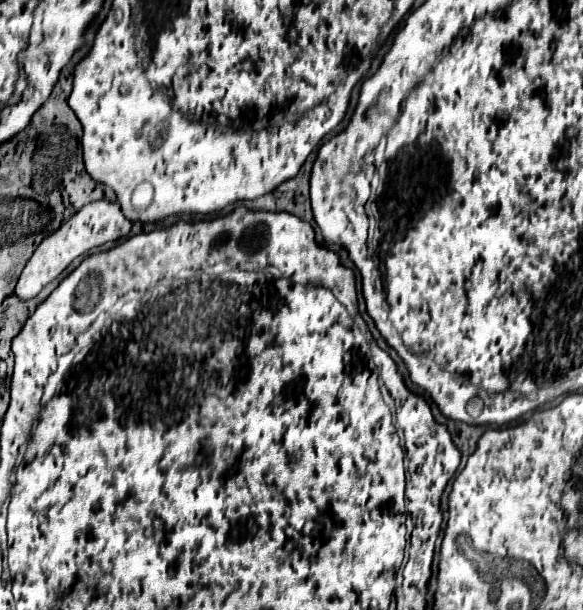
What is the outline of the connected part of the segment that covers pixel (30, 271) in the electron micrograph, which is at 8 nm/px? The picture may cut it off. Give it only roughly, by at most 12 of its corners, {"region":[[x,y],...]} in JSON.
{"region":[[96,201],[46,237],[16,295],[36,297],[78,255],[128,235],[118,203]]}

